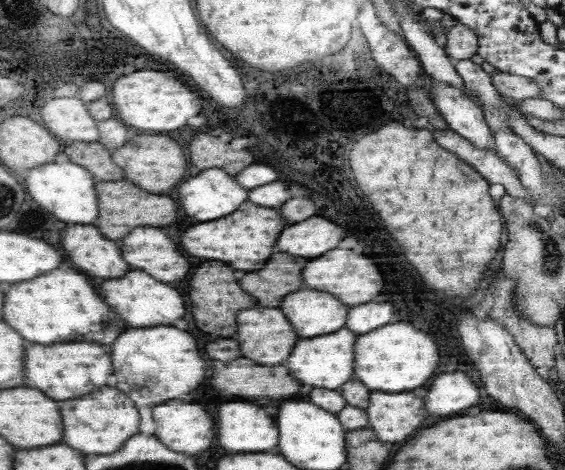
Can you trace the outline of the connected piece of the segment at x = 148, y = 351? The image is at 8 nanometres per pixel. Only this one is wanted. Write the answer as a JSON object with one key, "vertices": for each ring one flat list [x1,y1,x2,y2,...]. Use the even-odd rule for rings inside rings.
{"vertices":[[152,326,152,328,132,328,112,344,112,354,116,356,116,378,122,392,128,392,136,406,158,406,166,400,174,400,182,394,196,390,206,378,206,360,190,332,178,330,174,326]]}

